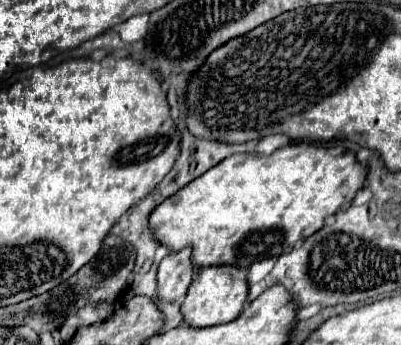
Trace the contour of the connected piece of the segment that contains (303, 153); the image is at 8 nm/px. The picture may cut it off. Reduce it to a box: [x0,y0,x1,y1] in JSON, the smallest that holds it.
[150,142,368,268]

